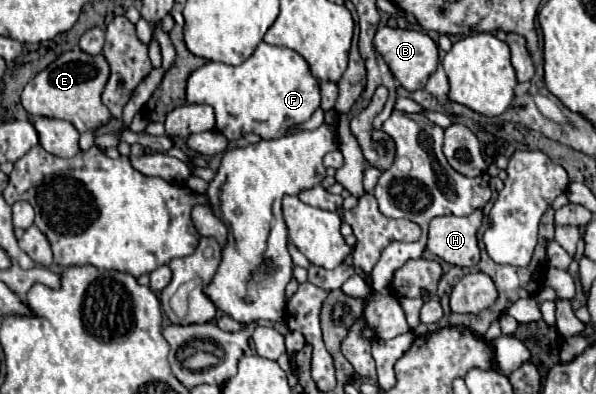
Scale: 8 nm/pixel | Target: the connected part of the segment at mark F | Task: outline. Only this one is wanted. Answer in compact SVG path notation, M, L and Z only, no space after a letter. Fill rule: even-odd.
M259 43L255 53L237 67L209 61L191 73L187 83L187 101L211 105L217 115L217 131L221 131L229 141L237 141L245 133L257 133L261 139L283 137L291 125L303 123L313 115L313 111L319 107L319 99L319 81L313 77L309 63L297 51L269 43Z

